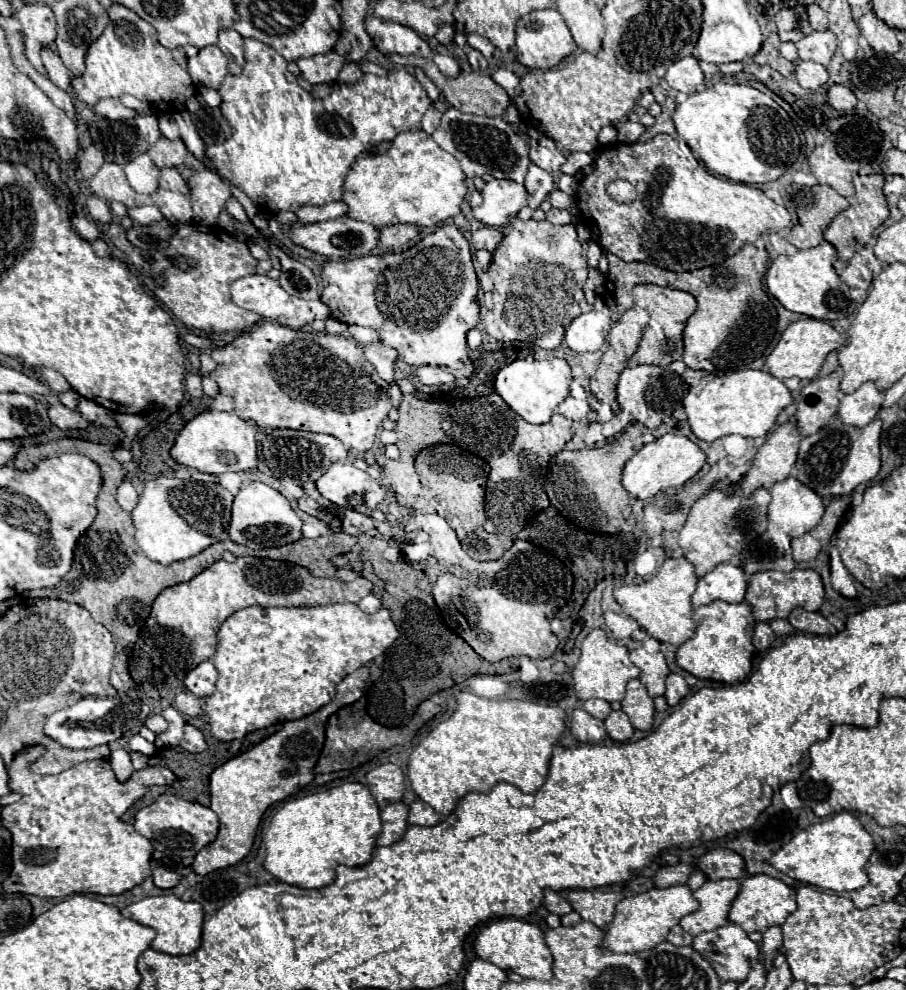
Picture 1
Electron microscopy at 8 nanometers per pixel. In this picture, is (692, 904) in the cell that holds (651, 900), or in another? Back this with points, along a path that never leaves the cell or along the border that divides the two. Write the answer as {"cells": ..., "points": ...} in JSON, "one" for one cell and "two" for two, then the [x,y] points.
{"cells":"one","points":[[652,911],[668,902],[676,904]]}

